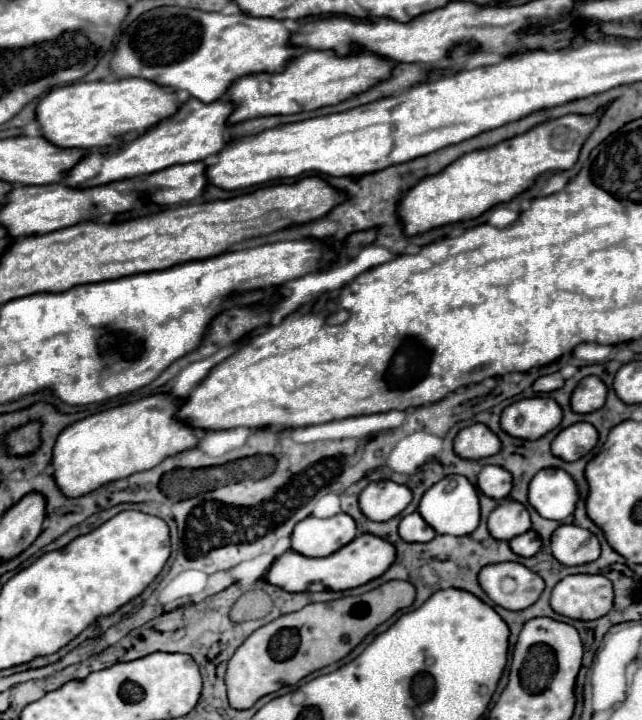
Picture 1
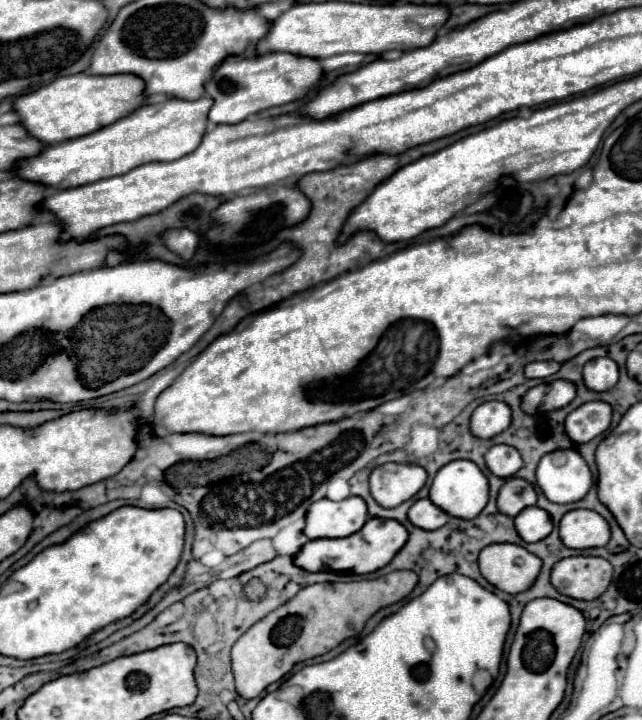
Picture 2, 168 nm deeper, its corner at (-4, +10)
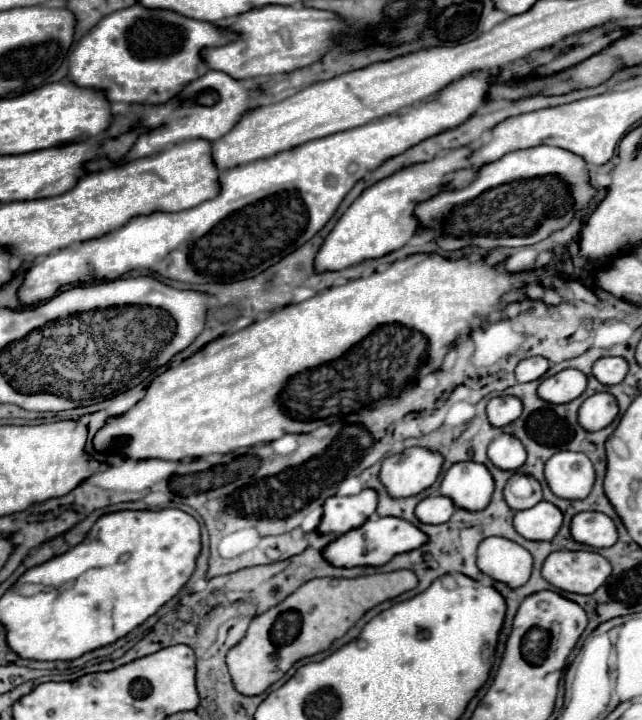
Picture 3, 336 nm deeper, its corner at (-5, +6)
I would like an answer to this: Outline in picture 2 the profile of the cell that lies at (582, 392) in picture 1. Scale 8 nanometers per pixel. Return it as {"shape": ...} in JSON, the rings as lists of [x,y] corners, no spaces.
{"shape":[[[598,357],[584,365],[584,383],[592,391],[608,391],[618,383],[618,365],[610,357]]]}

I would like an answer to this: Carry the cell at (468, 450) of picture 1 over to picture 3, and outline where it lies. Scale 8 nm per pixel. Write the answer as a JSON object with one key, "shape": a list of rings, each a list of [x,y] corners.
{"shape":[[[495,397],[487,403],[487,419],[493,427],[505,427],[521,415],[521,401],[517,397]]]}

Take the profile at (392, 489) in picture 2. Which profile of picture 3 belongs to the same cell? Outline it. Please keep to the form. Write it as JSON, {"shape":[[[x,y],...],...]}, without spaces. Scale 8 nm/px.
{"shape":[[[411,447],[381,463],[379,479],[389,497],[405,499],[431,487],[441,471],[443,457],[429,449]]]}

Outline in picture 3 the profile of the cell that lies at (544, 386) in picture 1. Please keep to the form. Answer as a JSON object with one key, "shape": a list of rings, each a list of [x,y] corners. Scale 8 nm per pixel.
{"shape":[[[531,357],[517,365],[515,377],[519,383],[527,383],[543,377],[547,371],[549,371],[549,361],[545,357]]]}

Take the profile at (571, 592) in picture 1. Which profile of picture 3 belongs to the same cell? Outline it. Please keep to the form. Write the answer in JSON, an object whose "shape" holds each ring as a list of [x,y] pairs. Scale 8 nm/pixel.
{"shape":[[[557,551],[545,559],[543,577],[561,591],[591,595],[611,575],[611,565],[595,551]]]}

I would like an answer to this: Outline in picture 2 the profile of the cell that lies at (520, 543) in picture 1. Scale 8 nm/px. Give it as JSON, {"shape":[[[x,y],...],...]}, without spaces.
{"shape":[[[532,505],[528,509],[522,509],[516,517],[516,531],[518,535],[528,541],[528,543],[536,543],[544,537],[548,537],[548,533],[552,531],[552,519],[548,515],[548,511]]]}

